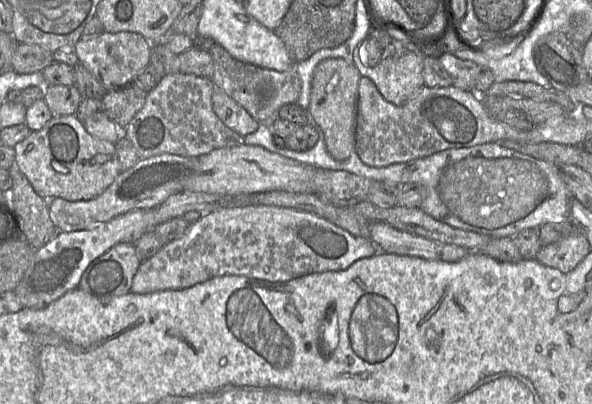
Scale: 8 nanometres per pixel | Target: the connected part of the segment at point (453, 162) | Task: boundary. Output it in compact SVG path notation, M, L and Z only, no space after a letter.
M308 111L307 124L316 128L319 134L317 143L303 152L280 149L273 142L271 129L276 119L260 123L255 132L244 137L244 144L260 146L274 154L320 169L345 171L387 185L415 185L423 197L419 209L453 228L491 238L514 237L525 229L538 229L544 224L570 219L569 207L573 196L559 167L505 148L499 143L446 149L427 157L377 168L364 164L356 152L344 161L333 159L327 152L322 130Z

